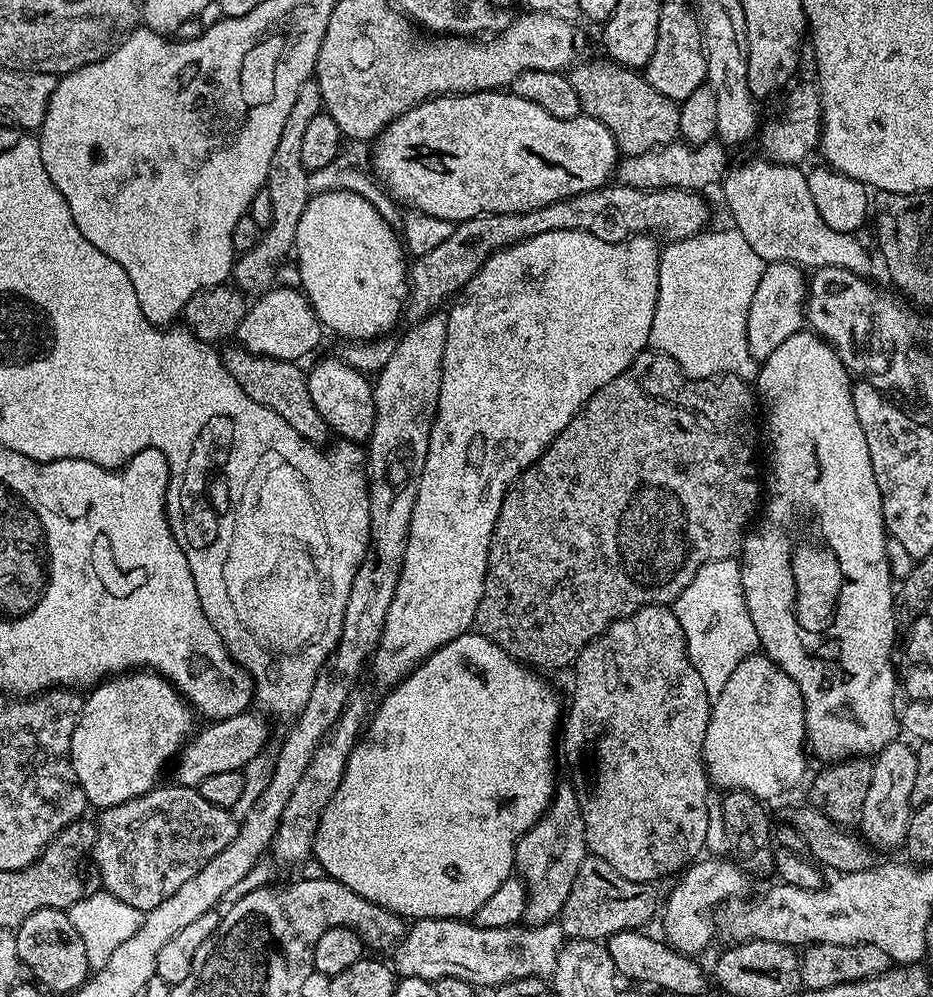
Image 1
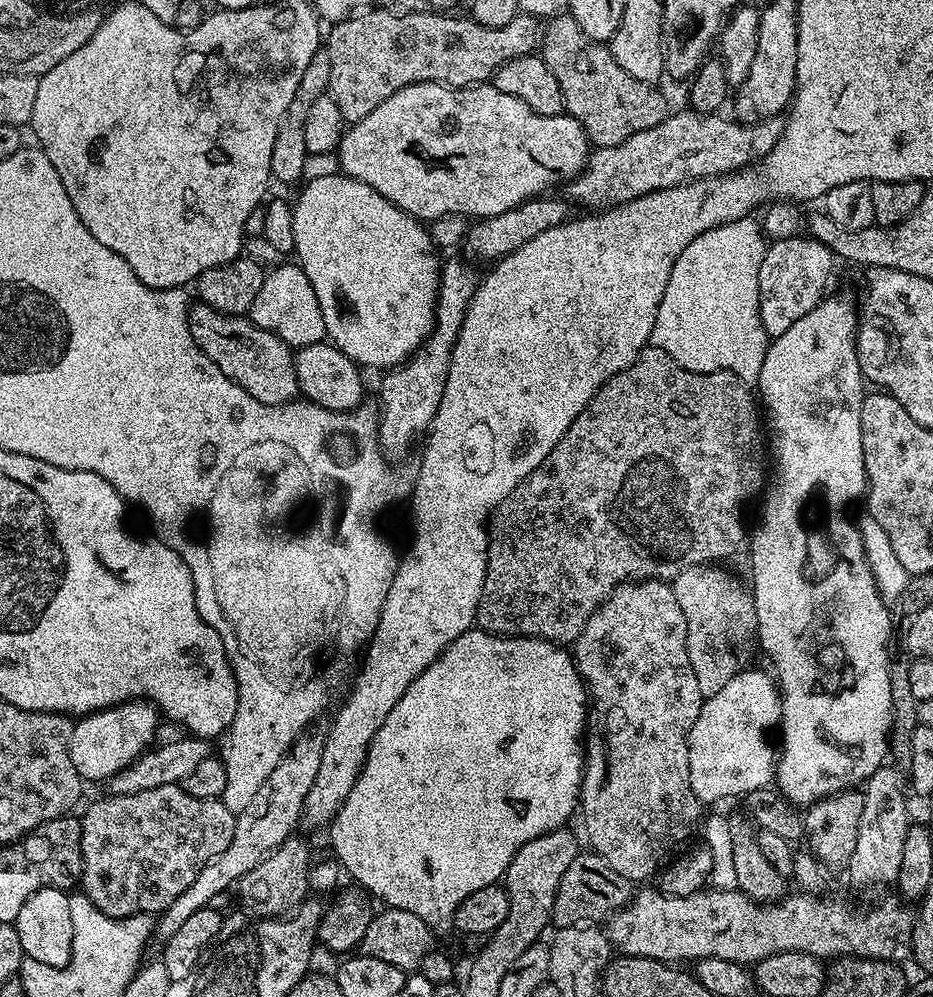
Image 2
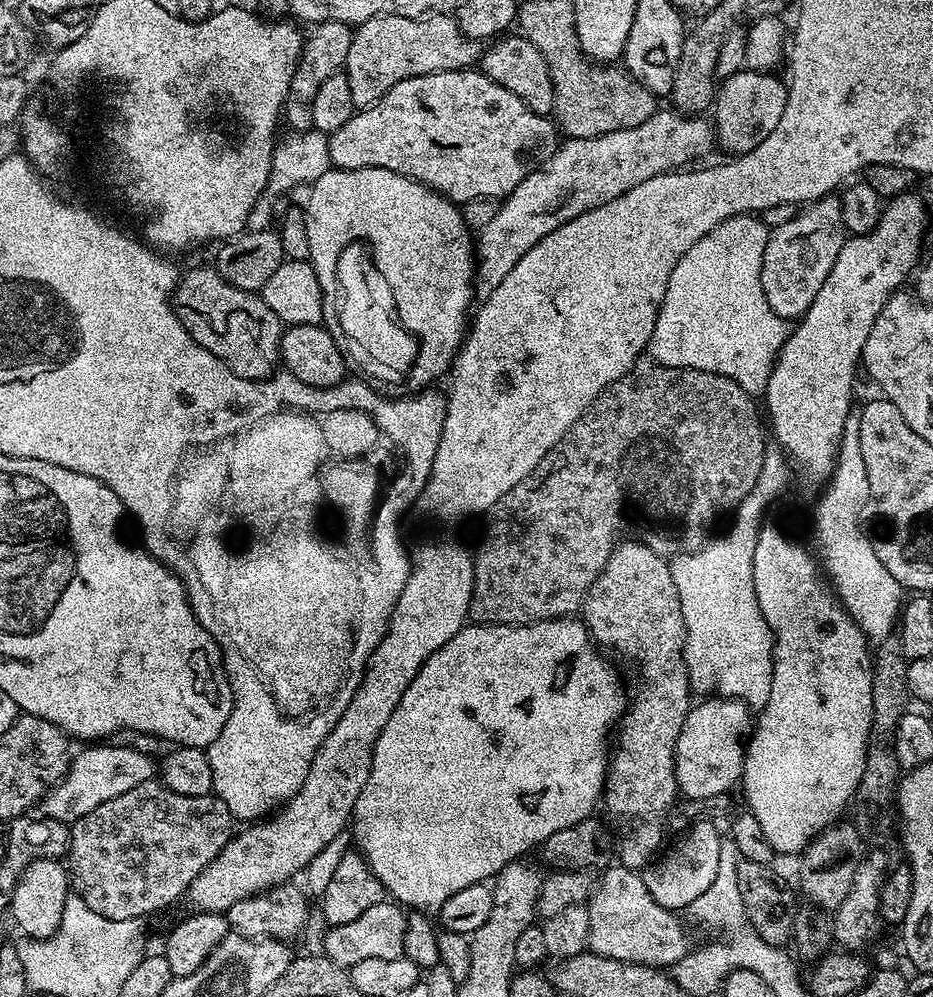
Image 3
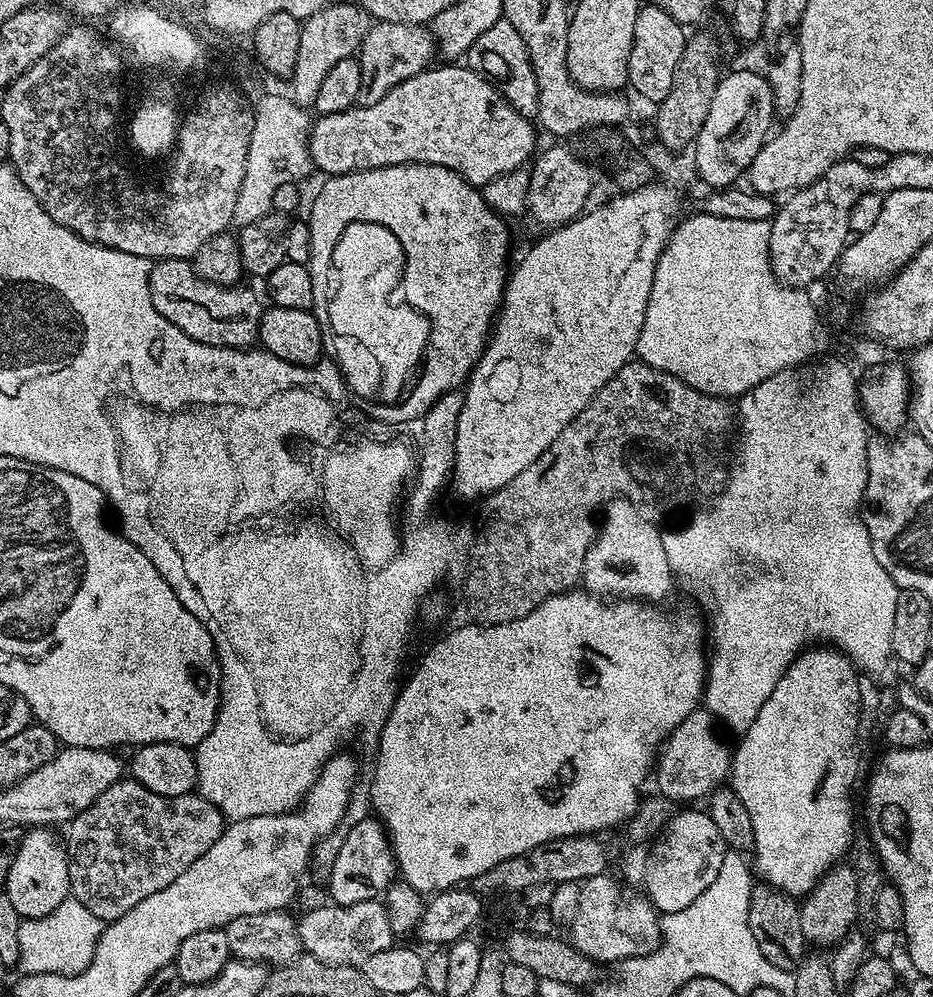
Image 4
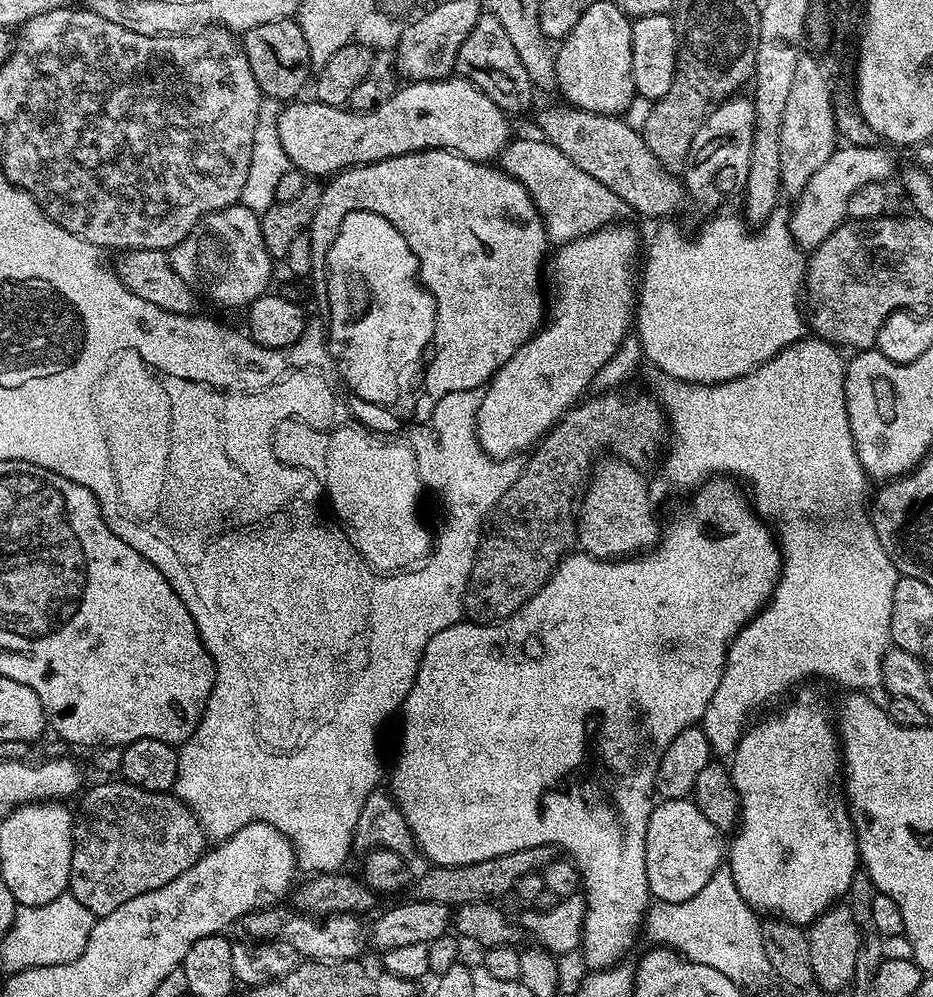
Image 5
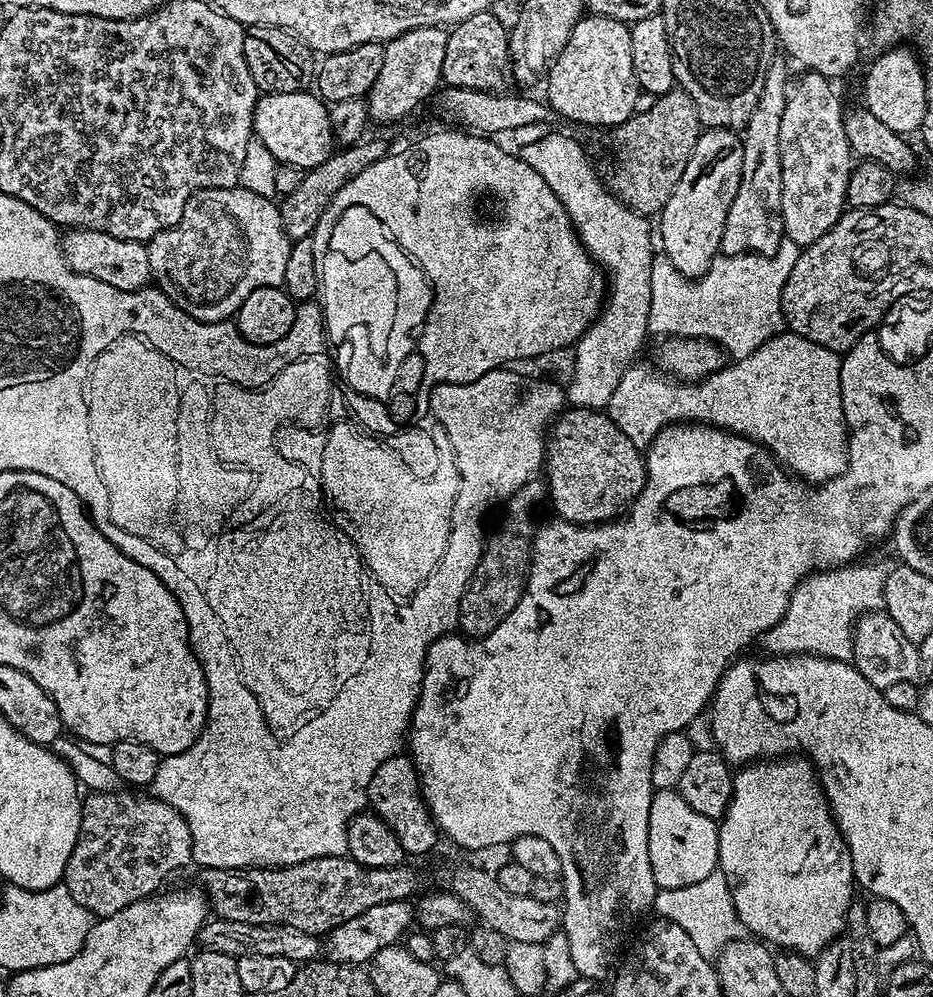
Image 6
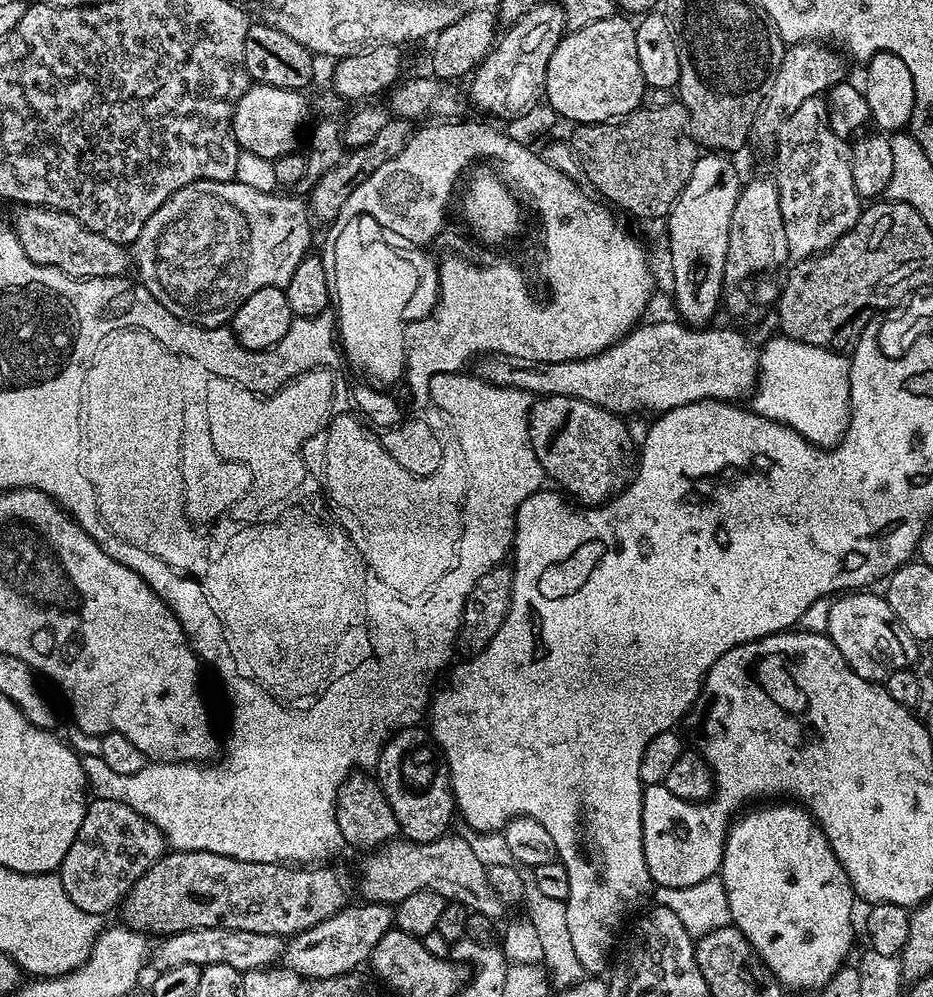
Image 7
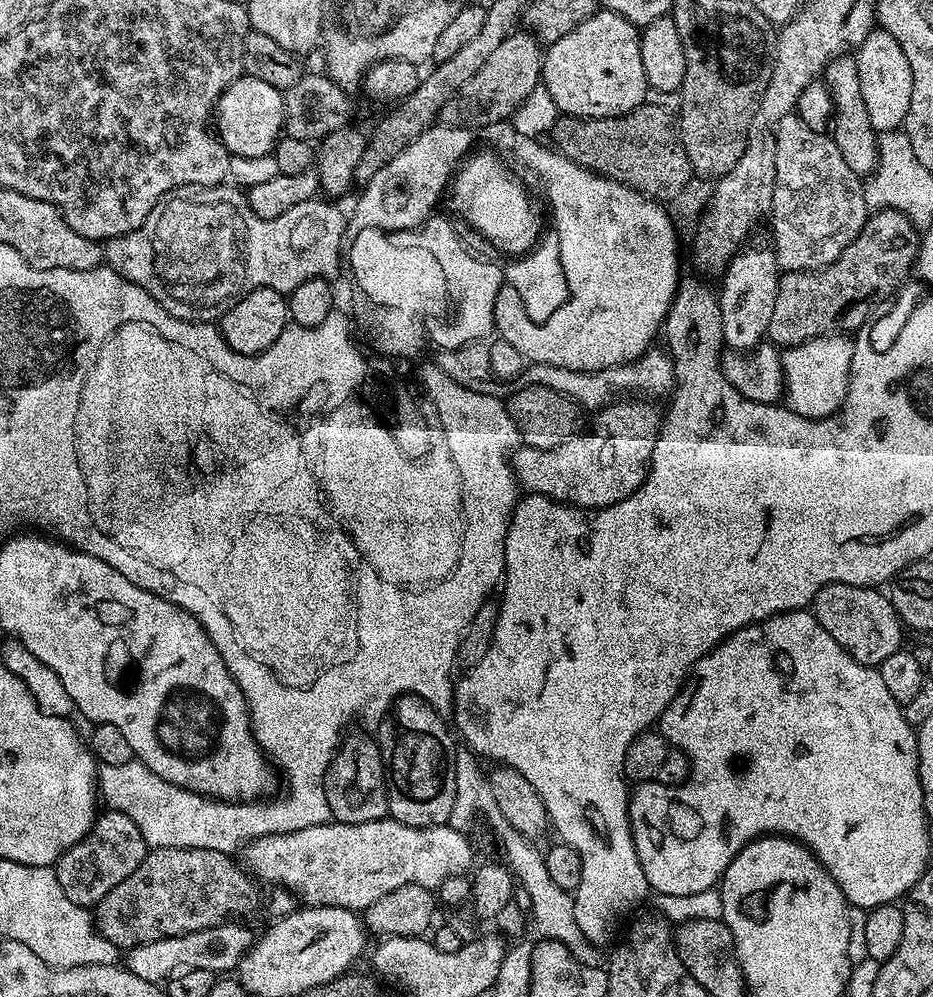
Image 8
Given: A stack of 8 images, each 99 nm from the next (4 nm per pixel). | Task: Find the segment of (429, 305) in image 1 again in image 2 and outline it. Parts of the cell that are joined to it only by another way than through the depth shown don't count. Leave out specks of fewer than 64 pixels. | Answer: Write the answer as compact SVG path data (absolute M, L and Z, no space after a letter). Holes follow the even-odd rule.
M541 194L497 216L477 219L464 235L462 249L464 248L465 254L472 260L488 260L487 262L501 260L514 250L526 246L526 242L530 242L530 238L538 238L538 234L542 234L554 226L567 224L570 219L568 208L570 209L570 204L567 199L558 200L552 197L552 194Z

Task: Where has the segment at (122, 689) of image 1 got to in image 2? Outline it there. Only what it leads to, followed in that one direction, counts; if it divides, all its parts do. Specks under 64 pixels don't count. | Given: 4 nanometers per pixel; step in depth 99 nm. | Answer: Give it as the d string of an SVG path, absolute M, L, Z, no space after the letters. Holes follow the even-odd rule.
M137 698L79 717L72 726L70 762L74 762L74 770L78 770L81 781L107 782L135 762L156 736L156 716L158 709L155 704Z

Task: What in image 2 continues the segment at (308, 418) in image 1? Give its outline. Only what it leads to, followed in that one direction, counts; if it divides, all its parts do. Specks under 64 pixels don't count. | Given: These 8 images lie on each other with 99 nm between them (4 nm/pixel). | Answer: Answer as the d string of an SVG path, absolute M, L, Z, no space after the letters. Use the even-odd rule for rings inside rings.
M196 302L189 307L188 325L194 342L246 394L263 404L291 404L300 396L294 352L282 338L258 327L247 315L227 316Z

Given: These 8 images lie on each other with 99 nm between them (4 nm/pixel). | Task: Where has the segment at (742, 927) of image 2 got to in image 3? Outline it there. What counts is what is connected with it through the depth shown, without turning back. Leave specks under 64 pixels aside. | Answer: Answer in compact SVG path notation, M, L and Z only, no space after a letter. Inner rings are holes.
M623 866L603 869L600 885L595 885L587 901L589 912L589 938L587 947L606 958L618 958L618 962L645 964L661 970L671 969L690 951L688 932L677 913L658 906L646 890L643 875Z

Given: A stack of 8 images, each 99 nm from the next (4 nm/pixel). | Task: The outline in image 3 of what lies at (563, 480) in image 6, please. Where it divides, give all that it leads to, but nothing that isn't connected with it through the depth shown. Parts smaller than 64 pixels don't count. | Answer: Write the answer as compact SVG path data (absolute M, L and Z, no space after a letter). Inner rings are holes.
M635 538L625 539L616 545L602 574L590 586L588 597L584 599L582 609L583 623L588 625L588 634L596 641L601 649L609 648L616 656L621 656L624 660L636 664L636 676L640 679L640 685L630 696L630 703L618 725L618 736L620 732L620 745L615 745L610 756L610 771L608 778L604 782L604 794L602 797L603 807L608 807L608 812L616 820L656 820L659 816L664 816L672 807L678 804L678 789L676 787L676 747L678 746L678 734L682 734L682 722L686 722L686 714L690 707L690 685L688 683L688 668L684 664L684 619L682 618L682 602L678 598L678 589L674 586L672 577L672 565L665 557L660 556L654 550L650 550L646 545L640 543Z

